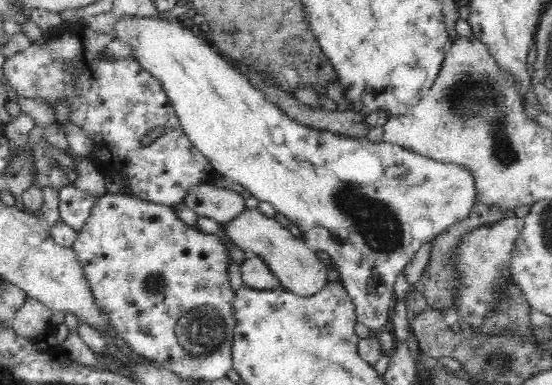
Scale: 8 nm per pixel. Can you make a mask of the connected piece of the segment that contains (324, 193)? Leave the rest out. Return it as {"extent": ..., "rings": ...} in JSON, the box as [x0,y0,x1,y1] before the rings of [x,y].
{"extent":[112,16,477,356],"rings":[[[125,16],[114,23],[112,36],[113,40],[131,44],[133,46],[132,55],[138,57],[143,67],[154,78],[161,80],[163,87],[165,87],[165,92],[169,95],[169,100],[173,103],[173,107],[175,107],[185,134],[191,139],[193,145],[199,149],[199,152],[203,153],[203,156],[206,156],[210,160],[217,174],[233,179],[238,188],[248,190],[257,200],[270,202],[277,212],[286,216],[293,225],[298,226],[303,239],[317,240],[318,250],[326,251],[329,254],[340,274],[345,291],[349,299],[351,299],[352,304],[355,305],[357,322],[365,324],[367,328],[377,334],[377,338],[382,345],[382,352],[389,356],[393,352],[393,348],[395,348],[396,339],[393,333],[383,331],[383,328],[388,321],[391,308],[395,303],[394,284],[398,274],[405,270],[406,264],[413,258],[413,255],[422,244],[434,239],[440,232],[443,232],[453,223],[461,222],[469,216],[477,198],[477,183],[475,183],[474,172],[470,168],[463,167],[462,164],[447,164],[446,161],[436,161],[431,157],[413,152],[411,149],[403,148],[399,144],[389,144],[383,140],[375,144],[375,142],[368,140],[367,137],[355,139],[354,137],[336,135],[329,130],[316,129],[299,123],[299,121],[287,115],[282,108],[267,100],[265,95],[251,84],[248,76],[239,73],[231,60],[223,56],[219,51],[213,50],[207,39],[198,37],[196,29],[187,21],[170,22],[158,16]]]}

